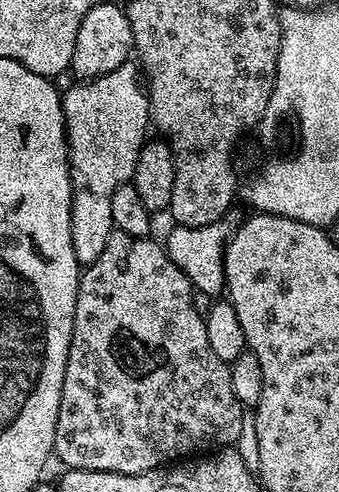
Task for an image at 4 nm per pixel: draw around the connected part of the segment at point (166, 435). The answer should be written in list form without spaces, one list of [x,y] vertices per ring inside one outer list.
[[[113,230],[112,236],[106,241],[106,249],[102,249],[102,254],[99,255],[98,261],[87,264],[83,268],[80,276],[80,284],[78,285],[78,301],[74,309],[74,329],[72,330],[72,340],[70,341],[70,349],[68,350],[68,360],[66,361],[66,373],[62,381],[62,401],[58,409],[58,425],[54,433],[54,445],[52,450],[55,458],[61,459],[68,469],[94,469],[95,471],[109,471],[110,473],[122,473],[123,475],[137,475],[138,473],[146,473],[147,471],[155,471],[163,468],[165,465],[171,464],[173,461],[183,460],[185,457],[196,457],[201,453],[211,453],[217,449],[228,449],[240,439],[240,434],[244,431],[244,415],[245,408],[240,406],[238,397],[234,397],[234,385],[230,385],[230,377],[232,376],[232,368],[229,364],[223,363],[221,359],[214,353],[214,349],[210,349],[210,341],[206,338],[206,325],[204,324],[204,315],[202,311],[196,308],[197,296],[194,294],[194,288],[190,280],[187,279],[186,273],[182,271],[167,255],[165,248],[155,243],[152,237],[139,239],[138,237],[130,237],[126,233],[118,230]]]

